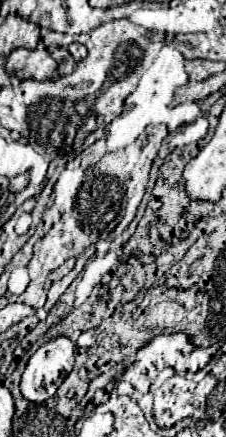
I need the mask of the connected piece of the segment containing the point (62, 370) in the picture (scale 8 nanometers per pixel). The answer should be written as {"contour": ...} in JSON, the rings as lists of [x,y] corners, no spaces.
{"contour":[[[59,336],[45,342],[27,362],[27,368],[21,376],[21,394],[29,402],[41,404],[51,398],[65,376],[73,370],[73,352],[75,344]]]}

